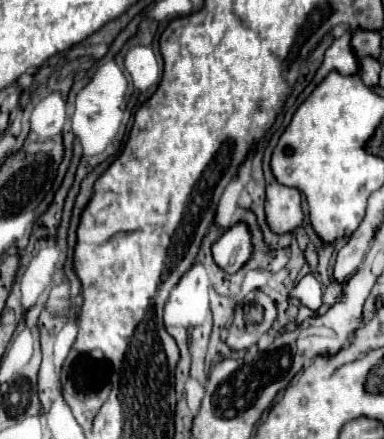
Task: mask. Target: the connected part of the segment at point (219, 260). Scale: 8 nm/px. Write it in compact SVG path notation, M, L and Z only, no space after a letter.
M236 222L212 244L214 262L228 274L236 274L252 258L252 254L252 232L246 222Z

